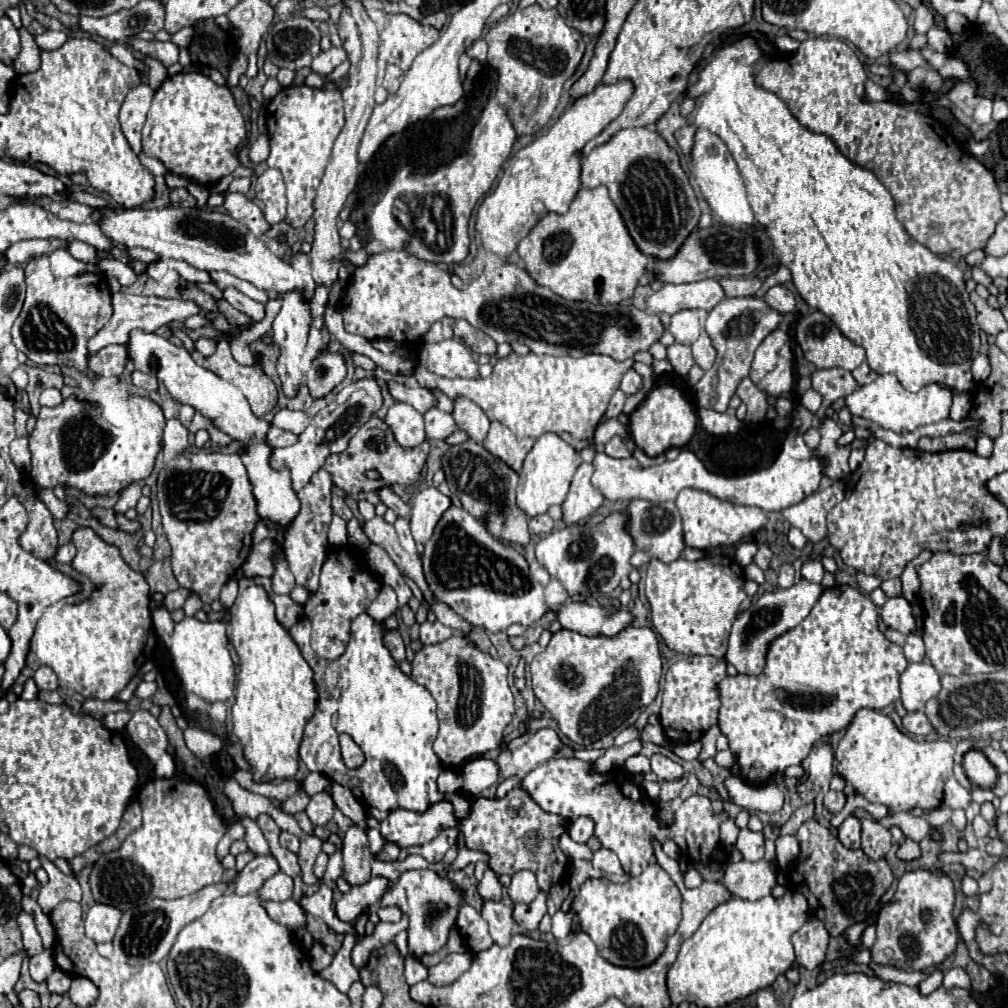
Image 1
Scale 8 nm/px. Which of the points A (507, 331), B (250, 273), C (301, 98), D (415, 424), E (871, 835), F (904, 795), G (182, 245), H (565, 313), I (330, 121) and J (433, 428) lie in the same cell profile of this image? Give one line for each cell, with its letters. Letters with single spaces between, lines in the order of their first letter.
A H
B G
C I
D
E
F
J

